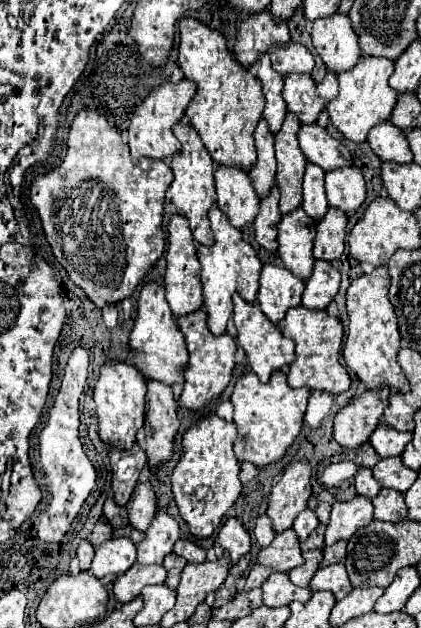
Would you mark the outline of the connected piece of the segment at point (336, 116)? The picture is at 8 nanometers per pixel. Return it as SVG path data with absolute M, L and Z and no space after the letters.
M363 55L355 69L349 69L347 73L339 73L339 95L331 101L327 101L325 111L329 113L331 123L351 141L365 141L367 133L373 125L387 121L391 115L391 109L397 101L395 89L389 87L389 77L393 73L395 61L387 59L387 57L367 57Z

